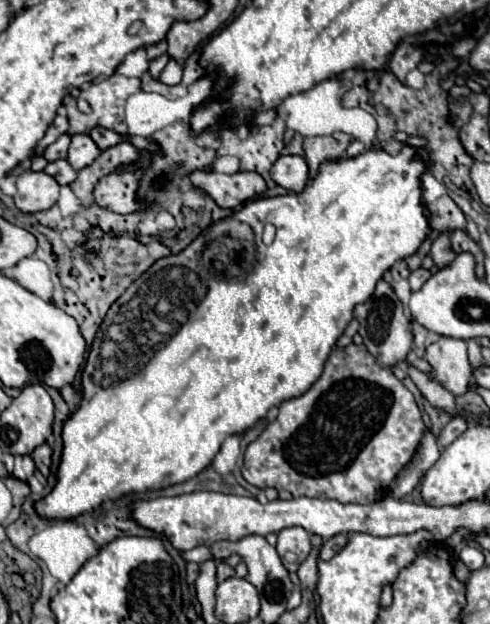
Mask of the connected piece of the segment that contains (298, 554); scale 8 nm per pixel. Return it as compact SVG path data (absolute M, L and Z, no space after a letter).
M286 527L278 533L276 549L286 569L296 571L298 565L308 557L312 545L308 533L302 531L302 527Z

